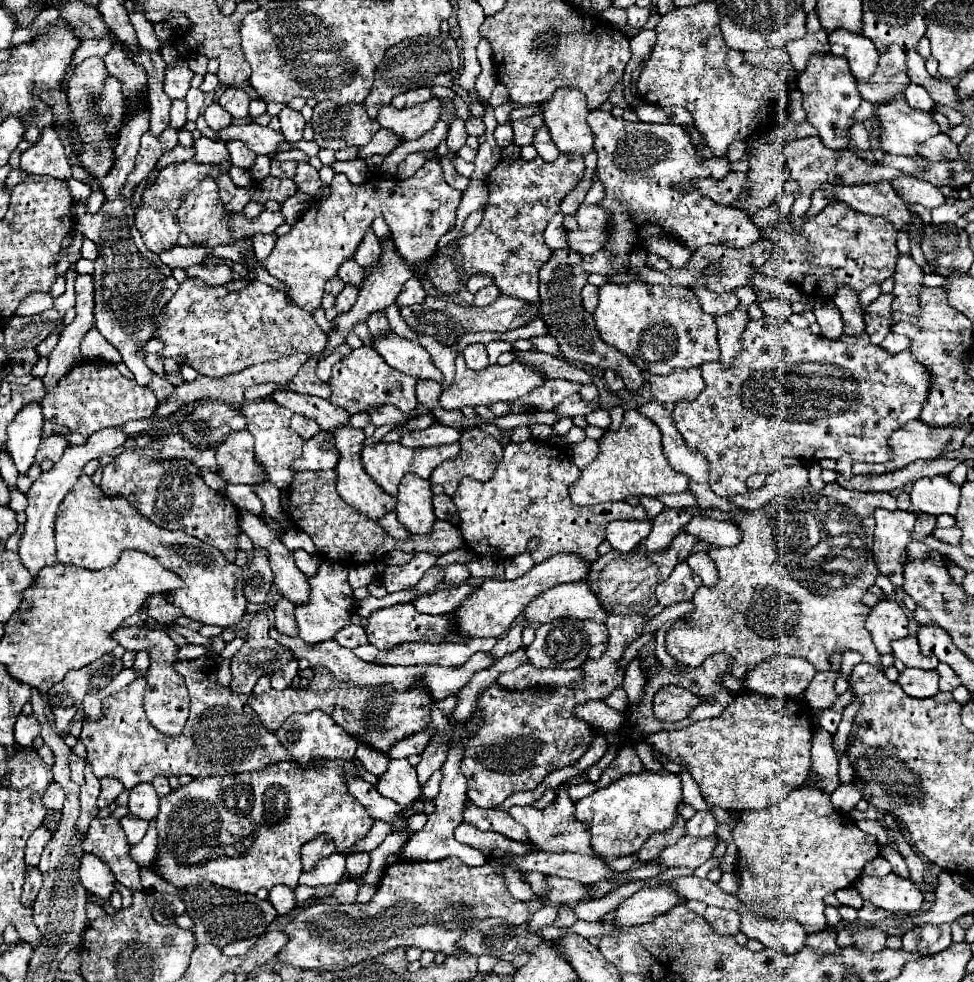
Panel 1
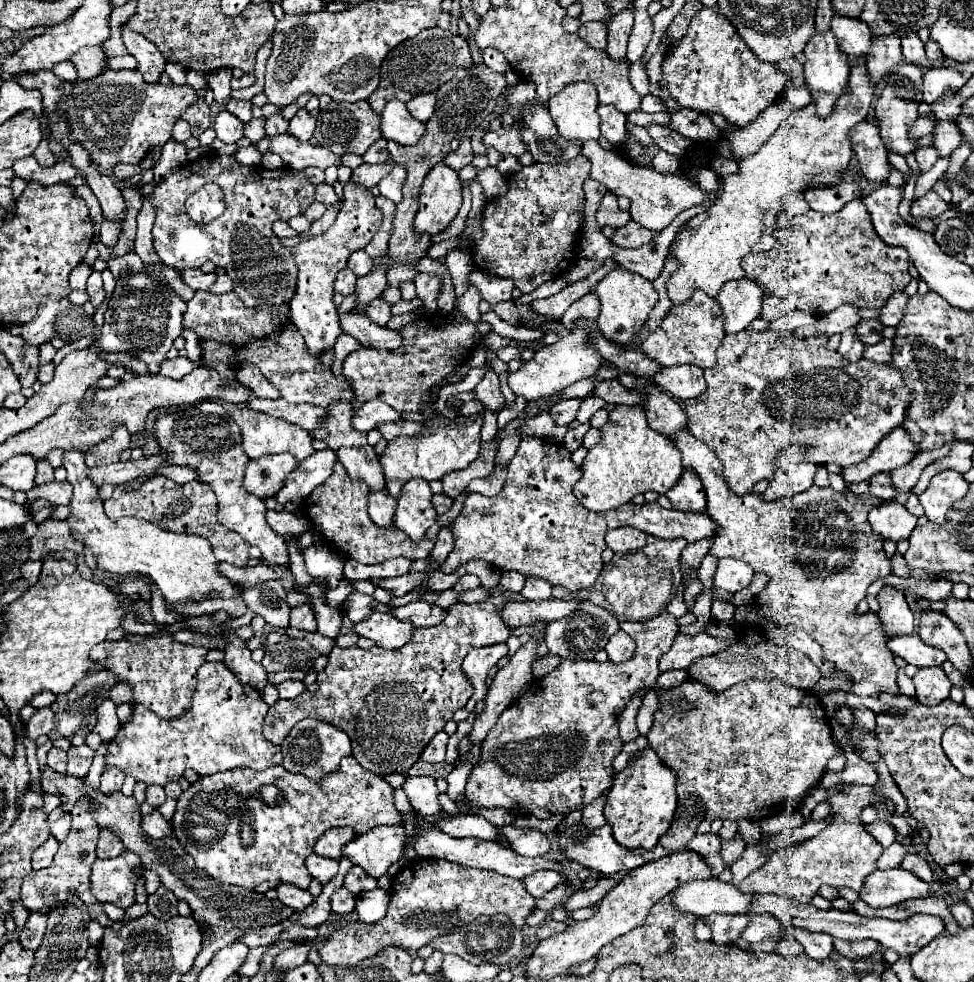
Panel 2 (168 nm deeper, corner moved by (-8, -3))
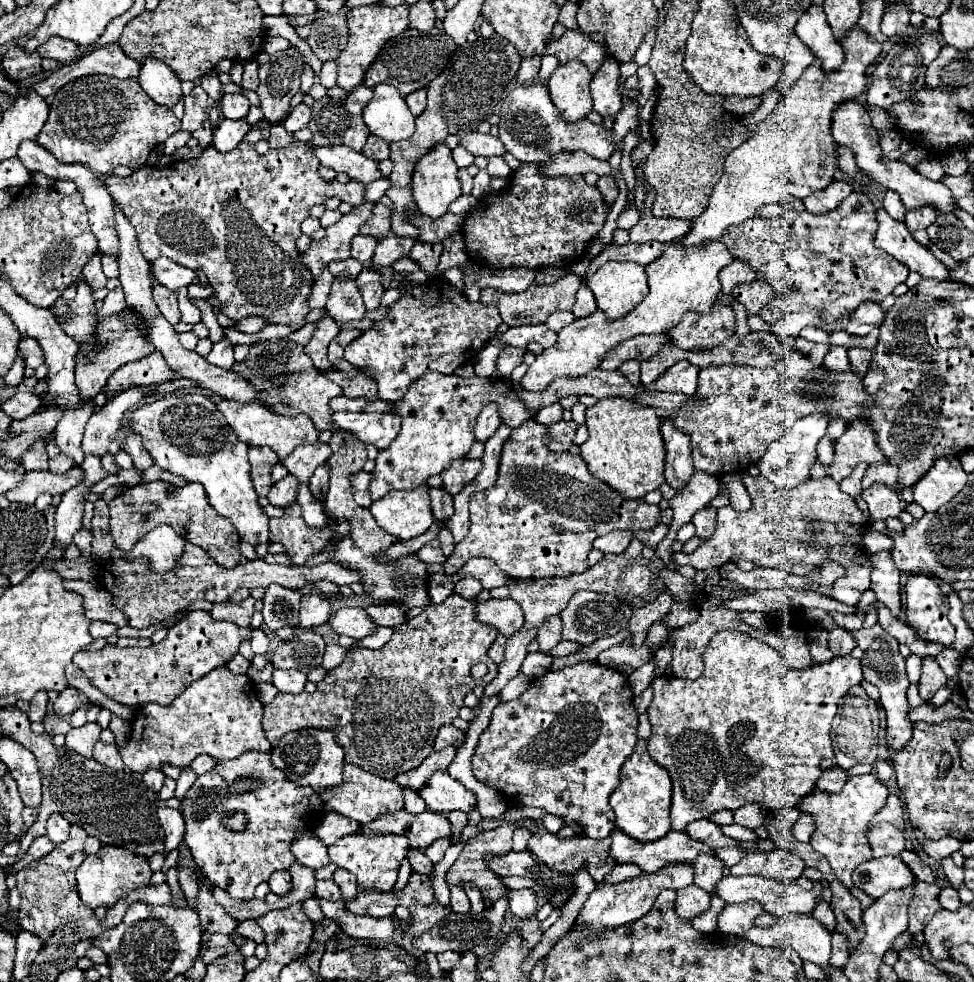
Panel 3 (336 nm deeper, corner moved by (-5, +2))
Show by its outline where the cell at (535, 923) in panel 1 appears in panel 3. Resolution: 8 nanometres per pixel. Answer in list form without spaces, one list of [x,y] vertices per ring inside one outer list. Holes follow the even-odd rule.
[[[617,864],[617,866],[613,866],[613,872],[609,872],[609,876],[605,876],[605,880],[601,884],[617,884],[617,882],[623,882],[623,880],[639,876],[639,874],[641,874],[641,870],[635,864]]]

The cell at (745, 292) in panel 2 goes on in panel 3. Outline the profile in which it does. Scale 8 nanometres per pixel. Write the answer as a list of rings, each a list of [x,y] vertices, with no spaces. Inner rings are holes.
[[[733,260],[733,264],[729,264],[725,270],[719,272],[719,282],[723,286],[721,292],[727,296],[733,294],[733,288],[737,284],[751,284],[751,280],[757,280],[757,276],[743,260]]]

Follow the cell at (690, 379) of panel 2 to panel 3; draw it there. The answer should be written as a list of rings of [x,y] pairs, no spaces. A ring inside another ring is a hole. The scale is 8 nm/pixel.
[[[681,360],[673,364],[657,382],[657,390],[661,392],[681,392],[687,396],[693,396],[697,390],[697,374],[699,368],[689,364],[687,360]]]

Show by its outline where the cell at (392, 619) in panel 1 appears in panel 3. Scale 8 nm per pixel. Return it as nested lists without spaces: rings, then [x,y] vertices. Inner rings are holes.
[[[339,608],[331,616],[329,624],[337,634],[345,634],[355,640],[363,640],[365,636],[371,636],[373,630],[377,628],[373,620],[369,620],[369,614],[363,608]]]

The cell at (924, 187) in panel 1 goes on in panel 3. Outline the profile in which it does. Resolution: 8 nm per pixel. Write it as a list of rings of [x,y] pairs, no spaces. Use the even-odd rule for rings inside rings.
[[[921,206],[921,208],[907,210],[905,224],[909,230],[919,230],[919,228],[931,226],[935,218],[937,218],[937,210],[933,206]]]

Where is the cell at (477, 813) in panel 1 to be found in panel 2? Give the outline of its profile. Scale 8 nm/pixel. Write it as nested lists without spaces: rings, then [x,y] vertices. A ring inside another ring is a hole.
[[[510,825],[502,827],[500,831],[508,837],[512,849],[516,853],[524,855],[524,857],[544,857],[550,851],[550,841],[540,831],[534,831],[534,829],[512,829]]]

